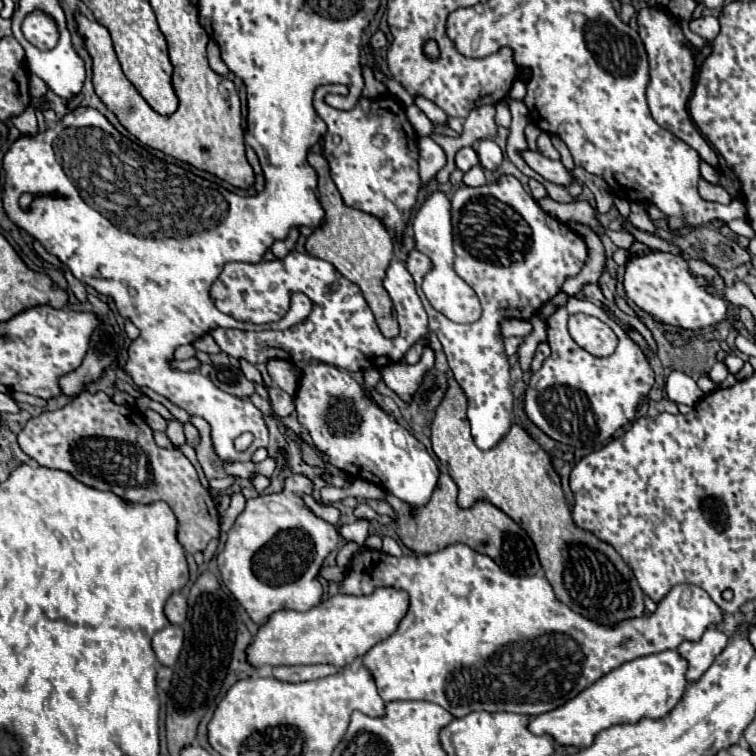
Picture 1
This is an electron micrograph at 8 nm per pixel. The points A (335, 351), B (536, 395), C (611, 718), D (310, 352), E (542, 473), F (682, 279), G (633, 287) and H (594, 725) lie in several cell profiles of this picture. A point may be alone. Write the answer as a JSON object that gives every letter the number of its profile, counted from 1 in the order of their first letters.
{"A":1,"B":2,"C":3,"D":1,"E":4,"F":5,"G":5,"H":3}

